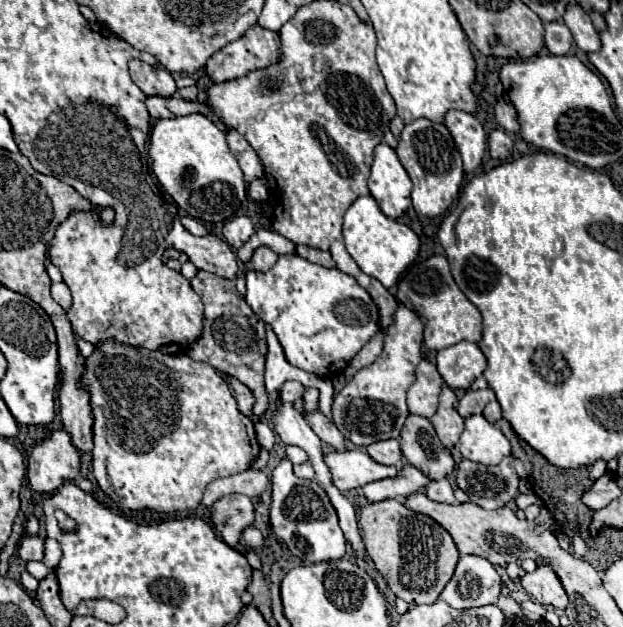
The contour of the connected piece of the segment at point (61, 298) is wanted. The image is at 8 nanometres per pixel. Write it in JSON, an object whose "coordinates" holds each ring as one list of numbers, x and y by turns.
{"coordinates":[[65,282,53,284,53,286,51,286,51,296,53,296,53,300,55,300,61,308,67,310,67,308,71,306,71,292,69,292,69,288,67,288]]}

